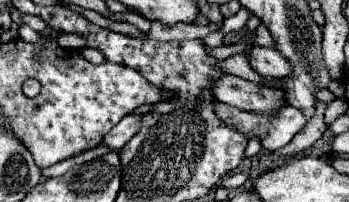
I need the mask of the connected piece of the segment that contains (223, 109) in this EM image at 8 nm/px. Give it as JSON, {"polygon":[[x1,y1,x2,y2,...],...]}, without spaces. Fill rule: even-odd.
{"polygon":[[217,103,215,111,225,123,235,125,247,137,257,135,261,139,261,145,271,151,285,147,309,121,309,117,293,105,285,105,285,109,281,109,279,115,275,115,275,117,245,113,241,109,235,109,225,103]]}

